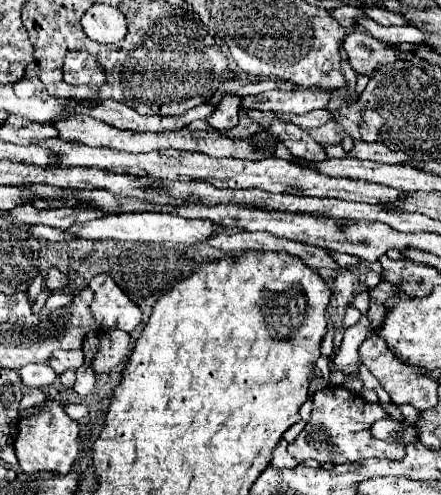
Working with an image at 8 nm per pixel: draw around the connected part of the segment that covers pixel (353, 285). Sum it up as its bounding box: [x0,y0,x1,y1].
[316,269,362,327]

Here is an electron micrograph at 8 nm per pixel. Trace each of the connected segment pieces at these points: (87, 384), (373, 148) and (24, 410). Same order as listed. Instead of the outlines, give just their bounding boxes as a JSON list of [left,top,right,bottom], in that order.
[[74,365,96,397],[350,141,416,165],[18,389,44,419]]

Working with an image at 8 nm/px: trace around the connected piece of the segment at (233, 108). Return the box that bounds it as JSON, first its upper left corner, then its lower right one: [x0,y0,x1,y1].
[206,95,240,131]

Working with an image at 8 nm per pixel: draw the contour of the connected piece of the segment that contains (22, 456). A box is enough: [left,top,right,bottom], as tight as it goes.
[16,399,78,475]

